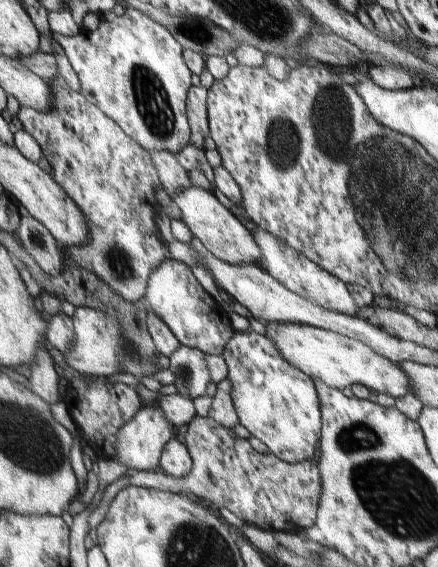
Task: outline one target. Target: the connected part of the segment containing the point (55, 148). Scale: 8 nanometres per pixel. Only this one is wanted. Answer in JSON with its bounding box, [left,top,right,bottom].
[17,84,171,302]

